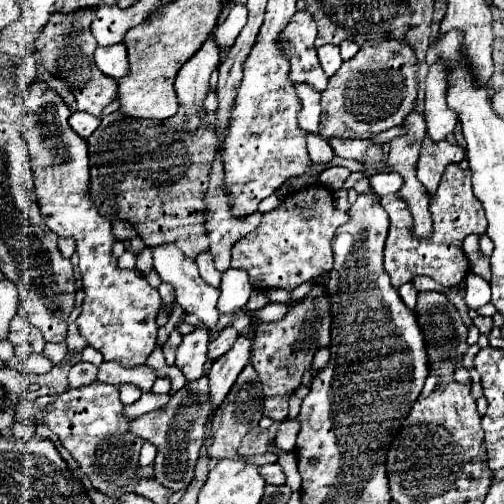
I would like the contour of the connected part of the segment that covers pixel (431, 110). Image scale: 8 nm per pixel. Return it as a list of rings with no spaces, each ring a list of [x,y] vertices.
[[[436,62],[436,66],[430,66],[426,76],[426,126],[428,136],[436,142],[454,132],[458,124],[458,116],[446,106],[446,86],[444,66]]]

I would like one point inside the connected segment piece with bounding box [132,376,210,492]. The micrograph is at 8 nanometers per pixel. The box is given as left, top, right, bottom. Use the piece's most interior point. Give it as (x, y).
(177, 430)

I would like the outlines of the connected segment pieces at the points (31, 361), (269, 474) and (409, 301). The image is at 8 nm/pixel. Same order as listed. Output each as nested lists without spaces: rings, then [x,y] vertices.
[[[32,354],[26,362],[24,362],[24,372],[26,374],[46,374],[52,370],[52,362],[44,356],[44,354]]]
[[[264,464],[264,466],[260,466],[260,474],[266,478],[268,484],[274,484],[274,486],[286,484],[286,476],[284,476],[280,464]]]
[[[404,284],[404,286],[400,286],[398,294],[400,294],[402,302],[404,302],[404,304],[406,304],[410,310],[414,310],[414,306],[416,306],[416,296],[418,296],[418,290],[416,290],[412,284]]]

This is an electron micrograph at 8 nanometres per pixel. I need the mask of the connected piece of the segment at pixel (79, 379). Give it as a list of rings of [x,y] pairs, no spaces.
[[[88,362],[74,364],[68,374],[70,388],[80,388],[80,386],[92,384],[96,380],[96,372],[98,372],[98,366],[94,366],[94,364],[88,364]]]

